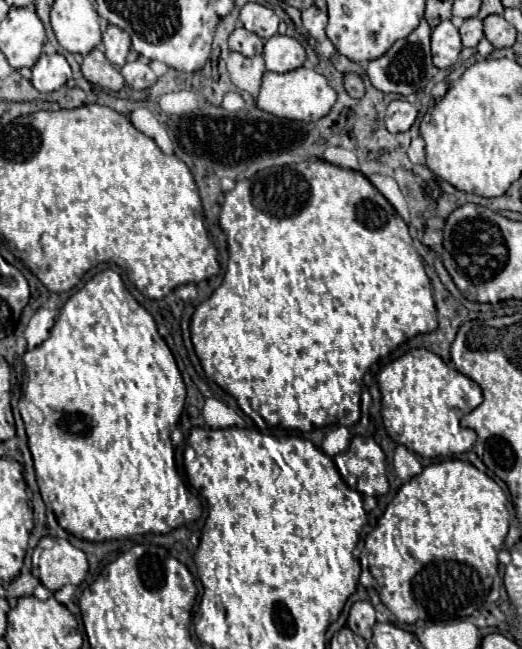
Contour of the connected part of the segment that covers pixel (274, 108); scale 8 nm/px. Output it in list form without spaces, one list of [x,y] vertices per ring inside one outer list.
[[[296,68],[292,72],[284,72],[284,74],[274,74],[274,72],[266,72],[262,78],[262,90],[256,98],[256,104],[260,110],[270,112],[274,116],[280,118],[288,118],[288,120],[302,120],[302,122],[312,122],[312,120],[320,120],[324,118],[330,108],[336,102],[336,90],[328,84],[328,80],[318,74],[312,68]]]

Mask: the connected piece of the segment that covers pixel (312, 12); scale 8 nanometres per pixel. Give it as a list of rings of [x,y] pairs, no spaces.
[[[316,6],[302,10],[302,24],[308,30],[308,34],[312,38],[316,38],[318,42],[322,42],[326,38],[326,32],[324,32],[326,30],[326,22],[328,22],[326,12],[318,10]]]

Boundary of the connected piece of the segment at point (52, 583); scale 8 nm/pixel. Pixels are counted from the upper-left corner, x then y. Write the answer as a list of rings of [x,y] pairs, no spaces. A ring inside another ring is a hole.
[[[45,536],[31,555],[31,574],[56,592],[66,584],[78,586],[88,574],[88,560],[68,540]]]

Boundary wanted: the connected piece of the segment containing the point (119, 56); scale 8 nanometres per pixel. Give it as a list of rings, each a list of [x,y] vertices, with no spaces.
[[[108,26],[106,32],[102,34],[104,48],[106,48],[106,58],[114,66],[122,66],[126,62],[126,54],[130,52],[130,36],[118,26]]]

